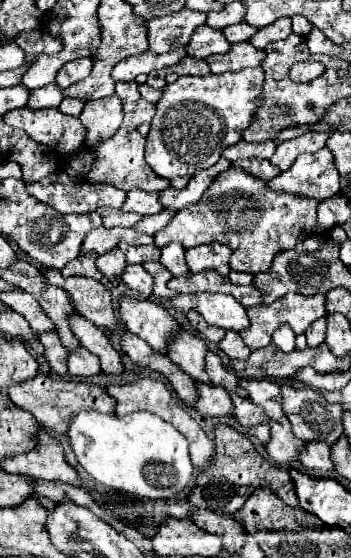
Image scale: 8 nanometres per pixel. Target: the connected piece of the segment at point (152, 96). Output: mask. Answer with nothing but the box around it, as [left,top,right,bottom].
[139,84,163,104]

